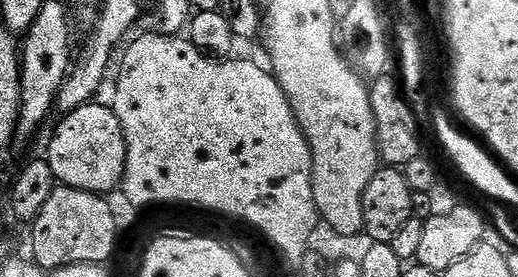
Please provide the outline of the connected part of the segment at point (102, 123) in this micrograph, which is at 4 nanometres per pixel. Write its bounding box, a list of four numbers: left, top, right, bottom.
[46,100,126,196]

